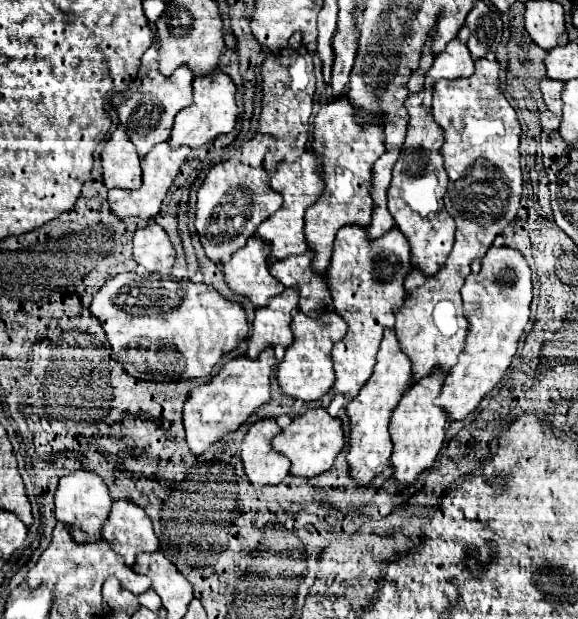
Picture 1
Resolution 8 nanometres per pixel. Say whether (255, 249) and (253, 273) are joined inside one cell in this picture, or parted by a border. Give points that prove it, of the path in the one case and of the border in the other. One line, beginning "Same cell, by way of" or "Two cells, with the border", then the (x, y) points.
Same cell, by way of (248, 261)

